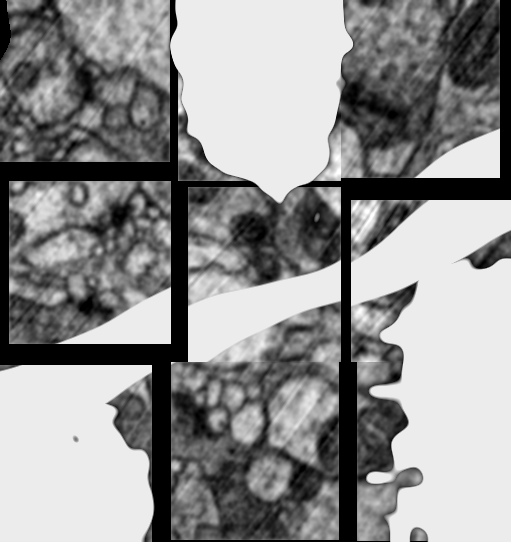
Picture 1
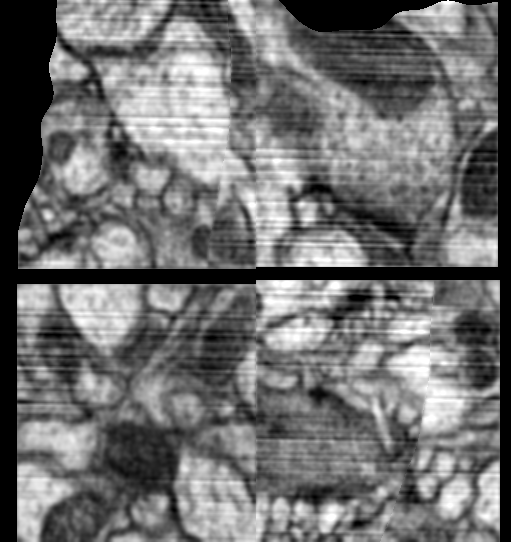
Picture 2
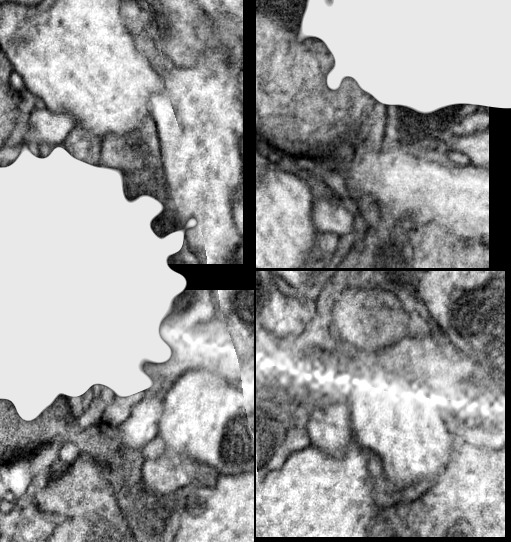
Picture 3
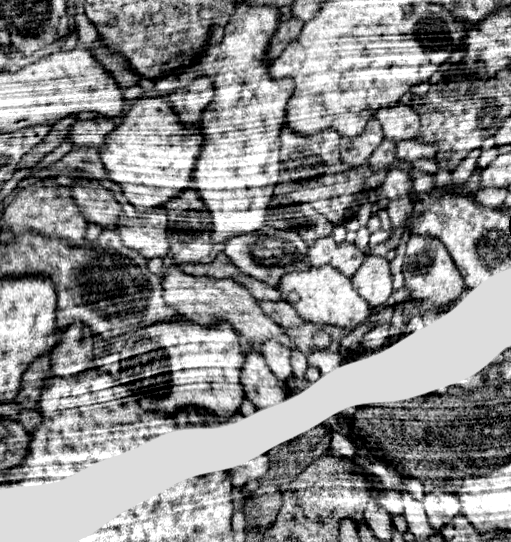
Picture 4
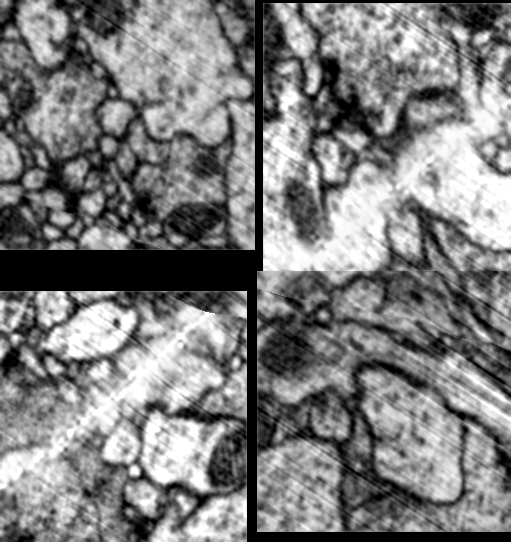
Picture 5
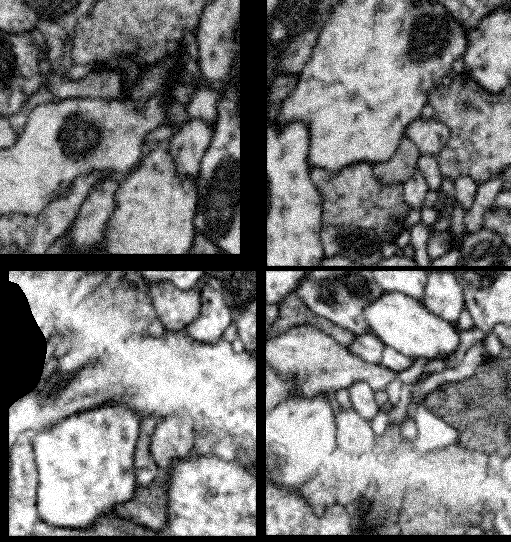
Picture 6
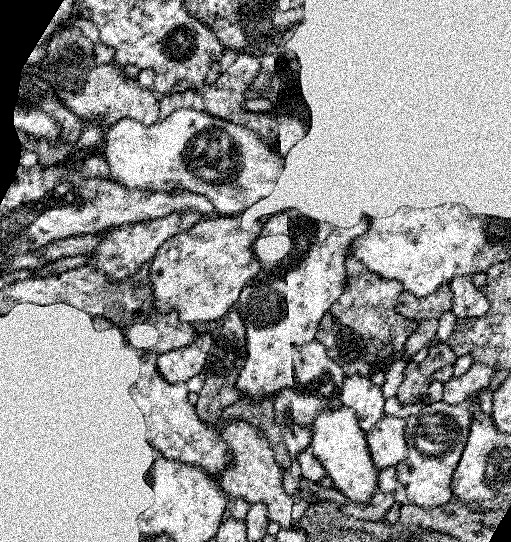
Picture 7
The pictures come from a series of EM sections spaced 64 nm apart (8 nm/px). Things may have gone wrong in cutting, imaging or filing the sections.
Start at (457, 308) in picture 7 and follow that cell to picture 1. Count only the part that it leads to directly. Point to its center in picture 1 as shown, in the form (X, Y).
(118, 90)

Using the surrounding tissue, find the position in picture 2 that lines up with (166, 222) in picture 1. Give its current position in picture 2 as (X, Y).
(403, 314)

